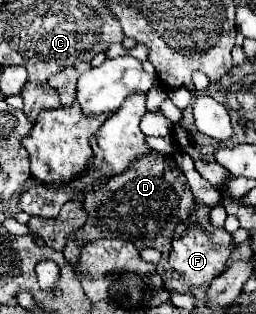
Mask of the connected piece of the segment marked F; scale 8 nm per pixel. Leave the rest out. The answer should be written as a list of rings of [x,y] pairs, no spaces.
[[[198,204],[198,210],[186,222],[182,222],[178,226],[176,242],[172,242],[172,250],[170,250],[170,258],[168,258],[172,270],[178,272],[184,278],[184,282],[194,288],[210,284],[216,276],[220,276],[222,270],[226,268],[226,260],[228,260],[230,252],[234,250],[230,234],[226,230],[216,230],[214,226],[210,226],[208,212],[210,212],[210,208]]]

